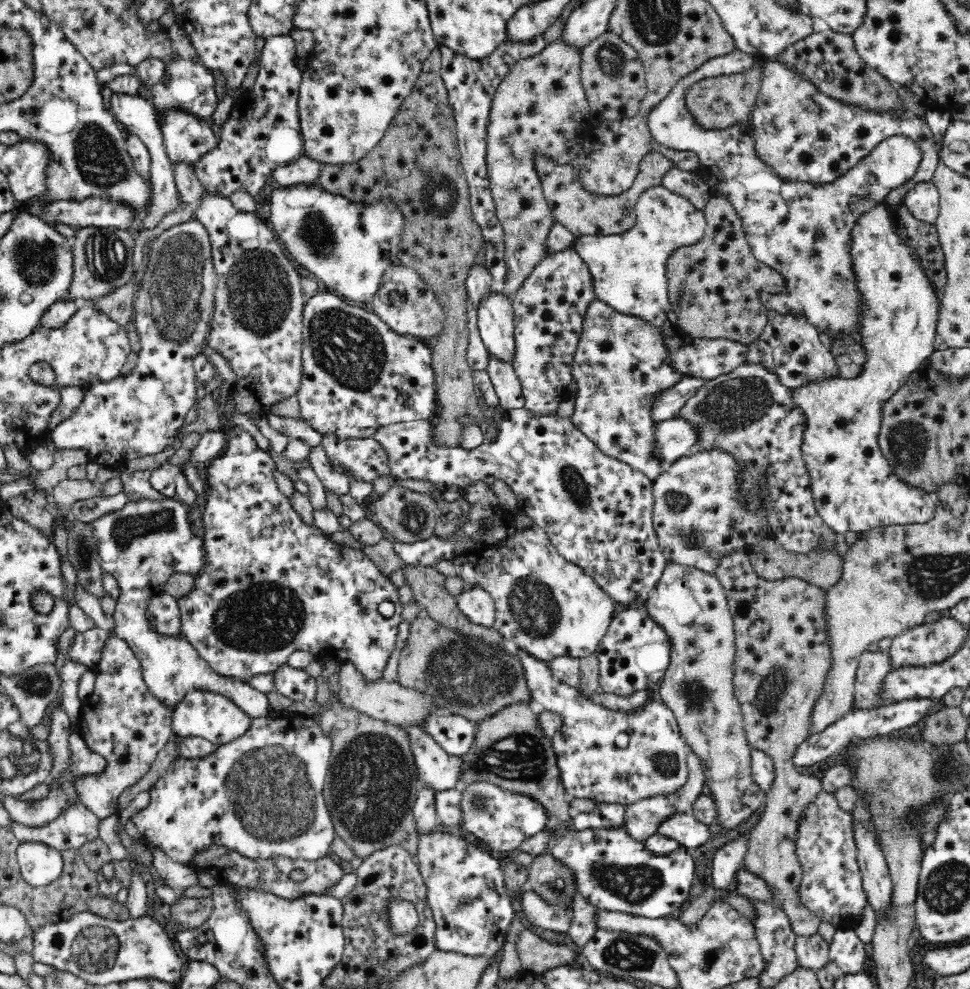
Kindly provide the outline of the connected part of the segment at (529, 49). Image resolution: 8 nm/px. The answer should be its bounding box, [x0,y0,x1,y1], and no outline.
[436,32,546,287]

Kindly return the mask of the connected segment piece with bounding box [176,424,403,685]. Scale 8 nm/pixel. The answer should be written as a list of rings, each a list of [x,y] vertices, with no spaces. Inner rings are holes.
[[[229,424],[225,427],[230,444],[226,454],[212,461],[207,470],[207,490],[213,497],[205,497],[205,511],[203,513],[203,526],[205,527],[205,547],[209,556],[208,566],[196,577],[196,588],[186,596],[178,597],[176,607],[178,607],[178,630],[179,634],[186,637],[199,652],[199,655],[207,660],[214,673],[224,679],[240,681],[248,684],[254,676],[275,672],[283,666],[294,650],[311,652],[318,659],[336,660],[354,665],[354,670],[358,671],[360,679],[364,683],[372,684],[383,679],[384,669],[389,663],[397,645],[397,634],[399,624],[402,620],[403,604],[400,598],[400,588],[394,586],[390,579],[390,574],[385,574],[378,569],[378,566],[370,559],[363,549],[351,548],[330,541],[322,529],[316,526],[308,526],[294,511],[291,501],[287,499],[277,488],[277,484],[272,476],[275,463],[268,453],[257,447],[254,436],[244,430],[244,428]],[[388,600],[395,604],[393,617],[383,617],[378,611],[378,604]]]

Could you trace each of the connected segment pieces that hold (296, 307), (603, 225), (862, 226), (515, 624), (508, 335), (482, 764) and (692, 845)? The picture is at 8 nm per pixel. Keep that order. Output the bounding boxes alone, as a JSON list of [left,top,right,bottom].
[[195,195,305,414],[532,150,672,238],[793,207,942,540],[395,481,614,662],[477,289,516,366],[463,700,575,838],[657,814,714,852]]

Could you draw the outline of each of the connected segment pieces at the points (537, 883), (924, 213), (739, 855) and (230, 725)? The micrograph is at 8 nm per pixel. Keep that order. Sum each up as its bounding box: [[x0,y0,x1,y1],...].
[[526,851,579,918],[902,181,940,222],[712,838,746,893],[173,690,250,746]]

